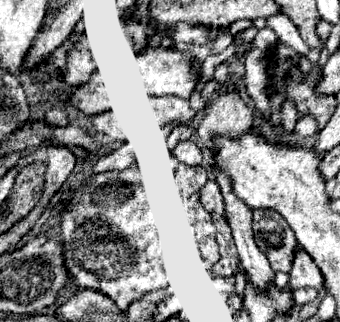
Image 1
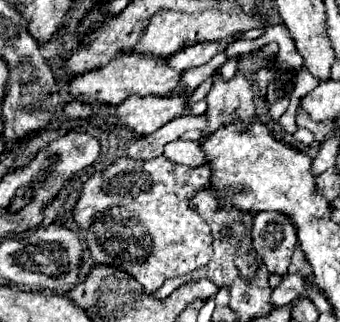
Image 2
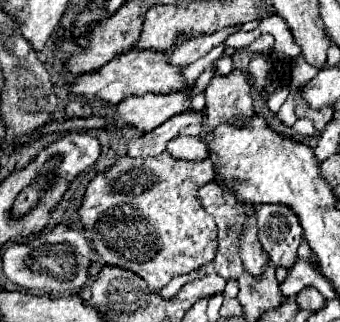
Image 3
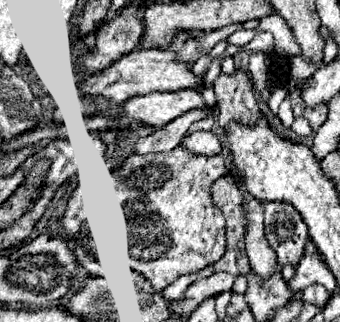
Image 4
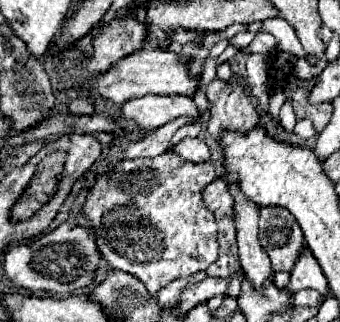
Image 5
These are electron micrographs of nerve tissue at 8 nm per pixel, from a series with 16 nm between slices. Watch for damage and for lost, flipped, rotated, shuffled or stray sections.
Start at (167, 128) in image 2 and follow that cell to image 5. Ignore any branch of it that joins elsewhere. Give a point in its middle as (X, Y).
(159, 142)

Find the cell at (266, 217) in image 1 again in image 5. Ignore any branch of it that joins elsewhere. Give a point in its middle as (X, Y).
(279, 233)

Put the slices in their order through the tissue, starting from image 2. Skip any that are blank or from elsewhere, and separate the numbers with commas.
2, 3, 4, 5, 1

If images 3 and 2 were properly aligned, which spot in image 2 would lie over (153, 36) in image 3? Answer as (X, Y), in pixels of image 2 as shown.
(158, 39)

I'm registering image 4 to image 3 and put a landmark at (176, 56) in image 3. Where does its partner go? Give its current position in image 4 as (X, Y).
(178, 54)

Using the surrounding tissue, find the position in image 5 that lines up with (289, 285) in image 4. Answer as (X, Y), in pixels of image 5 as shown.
(282, 289)

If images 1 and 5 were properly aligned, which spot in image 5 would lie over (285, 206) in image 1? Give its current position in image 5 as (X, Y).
(295, 205)

